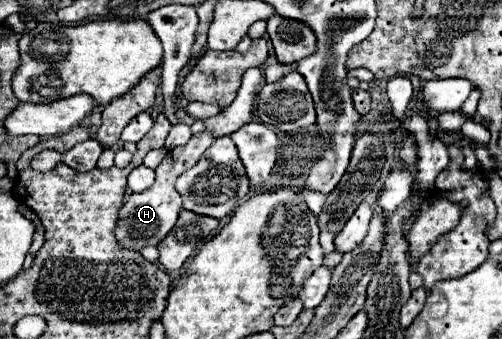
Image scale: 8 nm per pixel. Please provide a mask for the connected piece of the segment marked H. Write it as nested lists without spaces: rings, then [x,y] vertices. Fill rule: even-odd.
[[[203,130],[191,136],[191,140],[185,146],[177,146],[173,150],[169,150],[169,154],[163,158],[163,162],[155,168],[155,184],[151,188],[147,188],[145,192],[139,194],[131,194],[125,204],[121,206],[119,214],[117,214],[117,226],[115,226],[115,238],[121,244],[121,248],[139,252],[145,246],[159,246],[159,242],[173,230],[179,212],[181,212],[181,204],[183,198],[181,194],[175,190],[175,182],[177,178],[189,168],[193,166],[201,154],[215,142],[215,134],[211,130]]]

